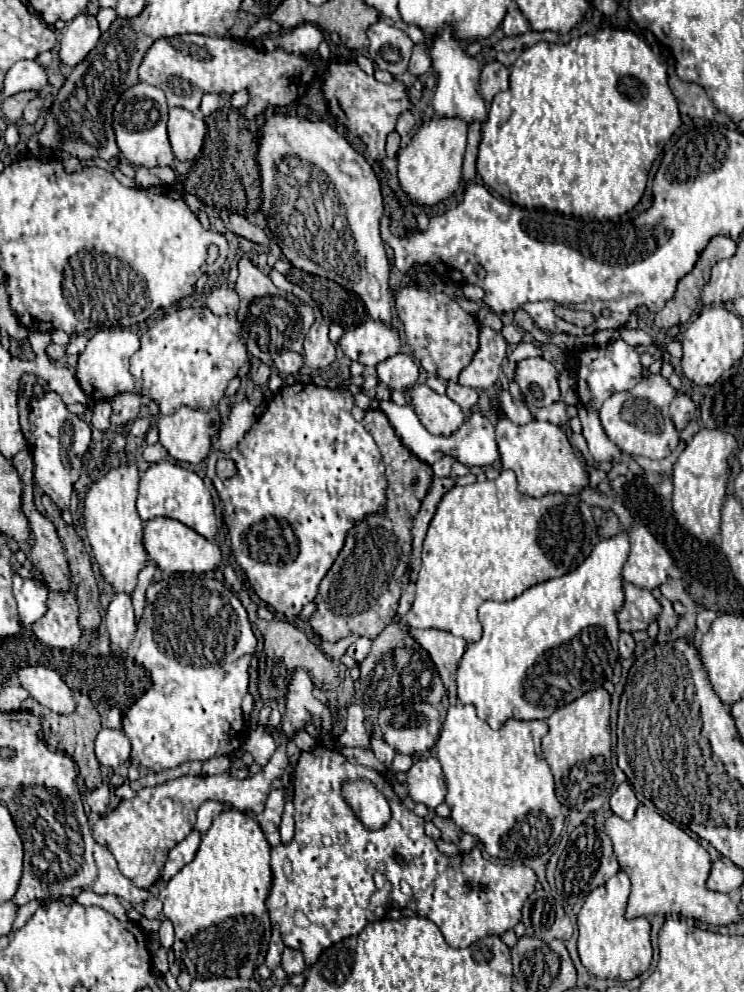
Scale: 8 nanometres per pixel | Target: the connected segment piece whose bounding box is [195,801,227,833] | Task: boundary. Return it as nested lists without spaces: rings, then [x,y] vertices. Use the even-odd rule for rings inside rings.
[[[205,801],[199,811],[197,811],[197,823],[195,823],[195,829],[205,833],[209,827],[211,827],[211,821],[215,819],[215,815],[219,815],[221,811],[225,811],[225,803],[219,803],[219,801]]]

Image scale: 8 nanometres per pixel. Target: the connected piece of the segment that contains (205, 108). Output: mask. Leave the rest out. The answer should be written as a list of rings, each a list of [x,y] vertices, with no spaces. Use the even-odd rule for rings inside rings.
[[[205,93],[201,101],[201,111],[203,115],[211,115],[219,107],[219,95],[217,93]]]

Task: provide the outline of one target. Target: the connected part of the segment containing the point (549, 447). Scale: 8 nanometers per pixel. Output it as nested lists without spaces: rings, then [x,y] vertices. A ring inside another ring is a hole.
[[[505,415],[497,419],[495,425],[497,445],[501,453],[503,469],[511,469],[517,475],[519,491],[531,497],[543,497],[545,493],[565,493],[579,495],[579,491],[589,483],[587,471],[575,457],[565,431],[549,421],[533,419],[527,425],[515,425]]]

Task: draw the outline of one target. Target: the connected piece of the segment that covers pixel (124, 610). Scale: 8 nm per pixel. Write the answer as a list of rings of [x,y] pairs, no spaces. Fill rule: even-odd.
[[[119,593],[111,599],[107,609],[107,631],[115,645],[127,651],[133,635],[135,635],[135,617],[131,597],[127,593]]]

